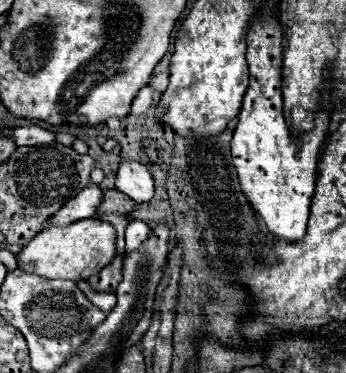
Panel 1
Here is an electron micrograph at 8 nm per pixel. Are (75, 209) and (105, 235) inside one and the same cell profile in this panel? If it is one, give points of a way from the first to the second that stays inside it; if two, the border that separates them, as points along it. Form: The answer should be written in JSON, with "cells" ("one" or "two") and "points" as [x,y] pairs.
{"cells":"two","points":[[50,226],[69,225],[69,223],[73,223],[73,221],[79,221],[79,219],[88,219],[97,215]]}

